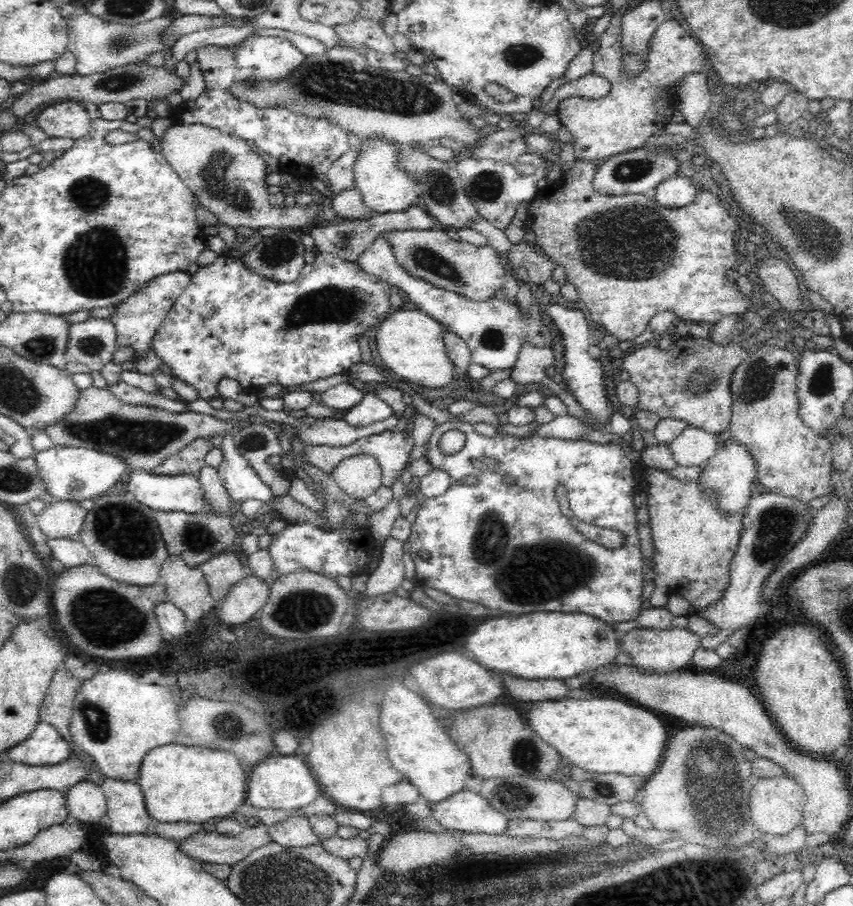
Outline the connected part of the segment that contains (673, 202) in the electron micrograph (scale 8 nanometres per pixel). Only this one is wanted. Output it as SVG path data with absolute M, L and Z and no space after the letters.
M675 174L663 180L654 190L652 196L655 202L663 208L683 208L692 204L697 195L696 181Z

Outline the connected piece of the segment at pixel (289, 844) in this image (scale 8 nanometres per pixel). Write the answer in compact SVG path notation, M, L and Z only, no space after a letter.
M292 817L283 823L267 827L272 840L284 848L304 849L321 845L321 840L315 835L306 817Z

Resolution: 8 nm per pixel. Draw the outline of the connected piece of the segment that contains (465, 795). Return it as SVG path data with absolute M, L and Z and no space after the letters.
M462 789L429 805L440 828L468 834L502 835L507 818L496 812L478 793Z

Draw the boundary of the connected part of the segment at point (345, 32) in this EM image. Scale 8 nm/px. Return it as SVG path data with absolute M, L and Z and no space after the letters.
M357 17L354 20L330 26L344 44L360 44L371 48L376 54L395 55L398 50L392 37L383 29L383 22L372 18Z

